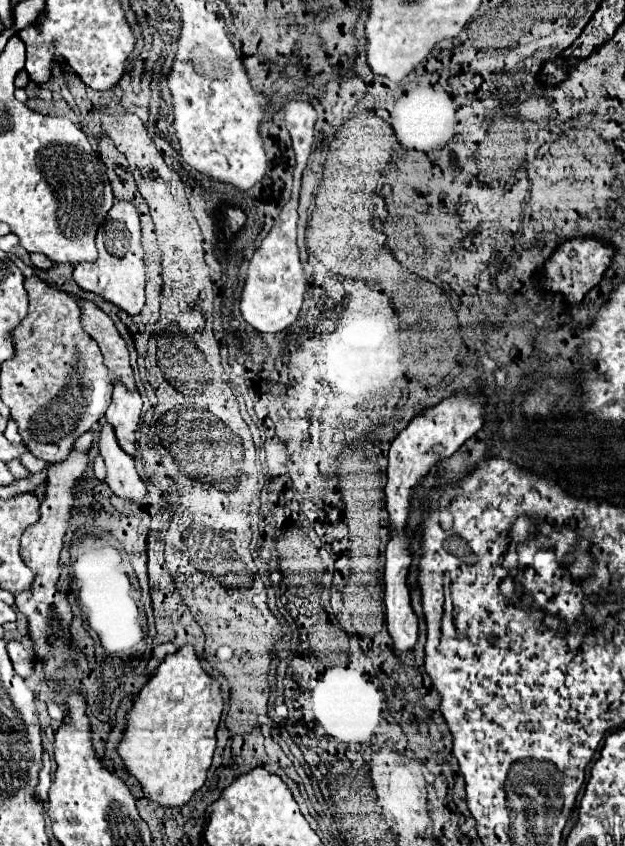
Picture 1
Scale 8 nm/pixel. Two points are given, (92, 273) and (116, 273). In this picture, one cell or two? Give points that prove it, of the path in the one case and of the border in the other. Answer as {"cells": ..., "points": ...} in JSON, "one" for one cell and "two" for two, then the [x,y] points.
{"cells":"one","points":[[104,271]]}

